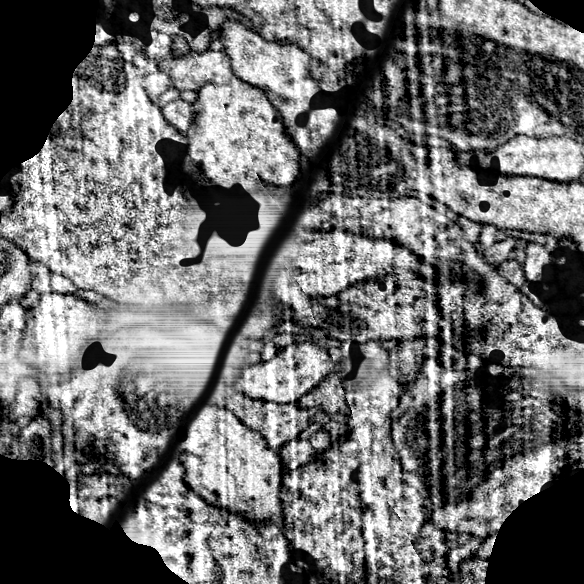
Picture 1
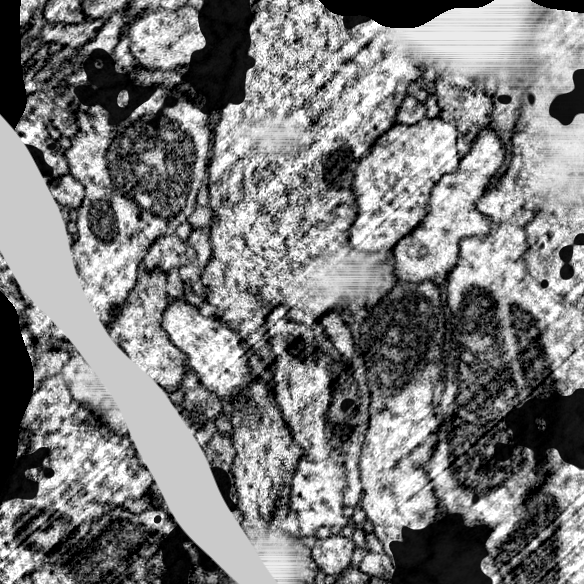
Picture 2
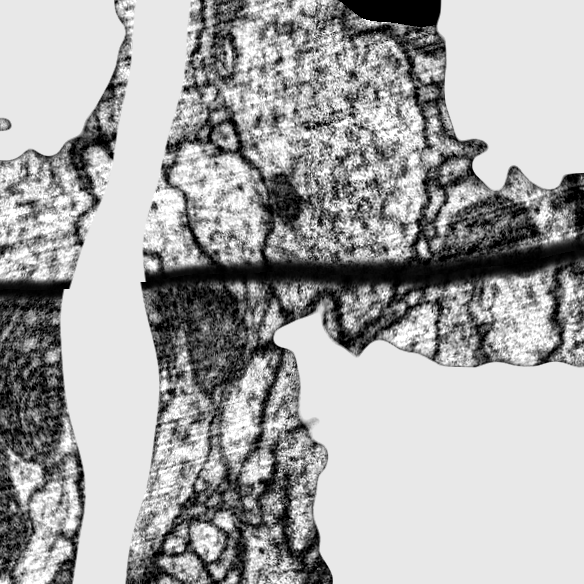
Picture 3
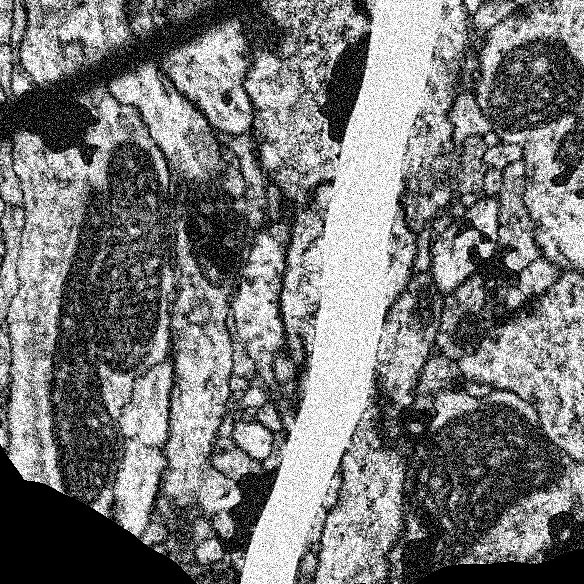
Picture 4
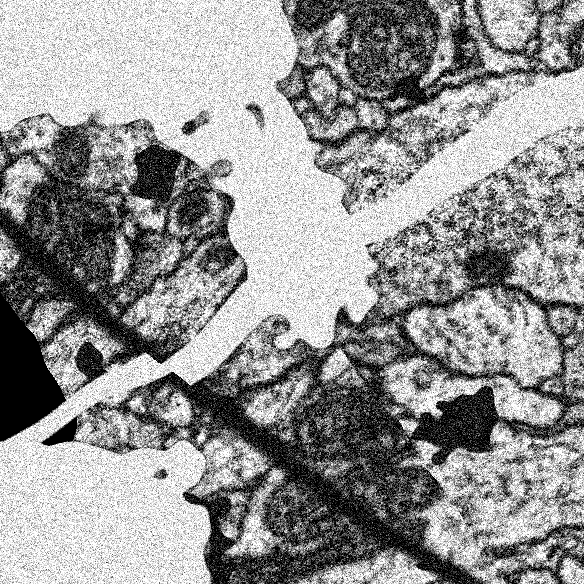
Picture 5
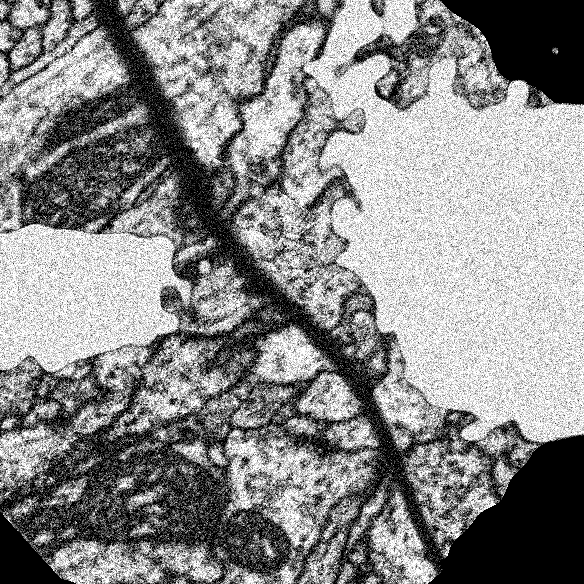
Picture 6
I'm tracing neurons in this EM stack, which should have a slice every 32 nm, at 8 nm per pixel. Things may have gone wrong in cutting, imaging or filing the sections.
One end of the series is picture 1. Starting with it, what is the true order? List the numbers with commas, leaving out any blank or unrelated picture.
1, 4, 3, 5, 2, 6

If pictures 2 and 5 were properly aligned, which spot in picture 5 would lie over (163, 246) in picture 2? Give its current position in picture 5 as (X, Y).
(324, 83)

